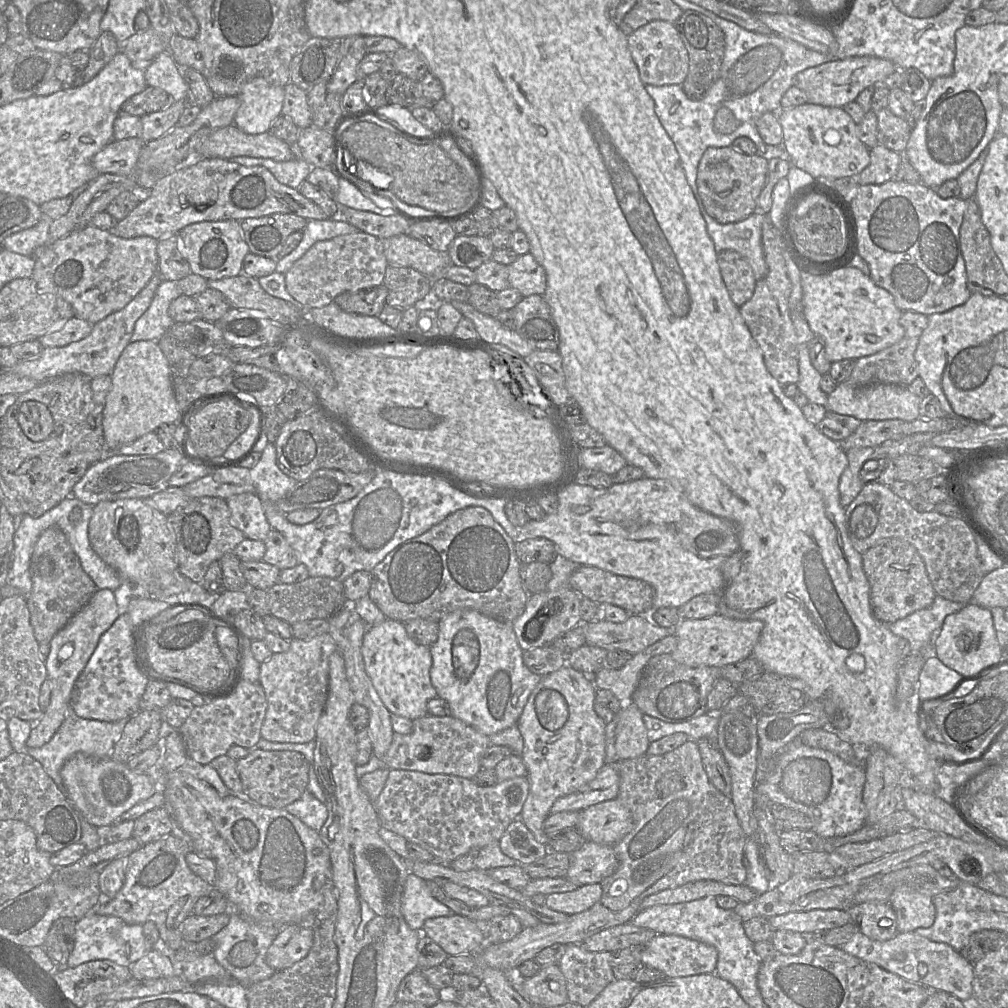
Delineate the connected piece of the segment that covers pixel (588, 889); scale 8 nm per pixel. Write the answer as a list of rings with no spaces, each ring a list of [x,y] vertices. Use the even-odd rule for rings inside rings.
[[[601,883],[582,885],[573,891],[549,894],[544,904],[570,916],[591,908],[601,899],[602,891]]]

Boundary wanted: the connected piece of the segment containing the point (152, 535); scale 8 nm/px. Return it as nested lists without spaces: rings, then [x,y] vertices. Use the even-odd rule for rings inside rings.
[[[120,499],[114,501],[101,501],[95,506],[93,506],[92,516],[88,525],[88,538],[92,549],[96,554],[110,567],[115,569],[123,582],[127,582],[132,585],[129,587],[129,598],[150,598],[150,594],[163,594],[165,596],[177,595],[183,591],[186,591],[189,588],[189,578],[183,576],[178,567],[176,560],[176,542],[175,542],[175,533],[169,523],[168,515],[160,512],[152,505],[149,504],[147,499]]]

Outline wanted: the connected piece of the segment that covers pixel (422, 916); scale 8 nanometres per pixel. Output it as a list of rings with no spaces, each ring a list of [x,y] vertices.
[[[413,873],[408,875],[405,882],[401,912],[408,926],[417,931],[422,930],[429,918],[454,915],[449,907],[432,896],[426,880]]]

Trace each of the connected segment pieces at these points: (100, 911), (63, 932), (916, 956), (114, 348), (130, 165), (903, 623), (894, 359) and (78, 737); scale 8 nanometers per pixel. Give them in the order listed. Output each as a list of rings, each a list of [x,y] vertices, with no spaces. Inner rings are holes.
[[[172,833],[162,839],[141,846],[128,856],[125,883],[120,891],[114,898],[108,898],[100,893],[99,901],[91,912],[98,915],[116,916],[130,925],[154,922],[160,934],[159,939],[162,939],[172,951],[180,949],[185,943],[182,938],[183,921],[192,914],[194,903],[200,897],[209,895],[214,890],[213,885],[206,883],[188,867],[185,860],[187,853],[188,844],[177,833]]]
[[[59,918],[51,926],[42,945],[57,971],[68,968],[68,958],[75,945],[76,922],[71,918]]]
[[[857,931],[841,948],[852,956],[877,964],[891,973],[910,982],[922,984],[930,990],[945,991],[967,1004],[973,998],[974,964],[946,943],[931,941],[914,931],[899,932],[887,941],[872,940]]]
[[[156,273],[126,306],[95,323],[86,337],[66,346],[44,348],[36,358],[19,361],[13,368],[3,370],[32,378],[38,382],[44,382],[53,377],[75,372],[84,374],[89,378],[111,375],[121,352],[131,342],[130,338],[135,322],[149,307],[161,282],[160,275]]]
[[[140,137],[112,141],[93,157],[92,165],[100,175],[132,176],[138,186],[151,190],[155,185],[155,177],[136,168],[144,145],[145,142]]]
[[[936,594],[929,607],[890,623],[888,627],[896,636],[908,641],[911,652],[922,653],[926,661],[936,657],[935,642],[944,619],[960,611],[965,605],[966,603],[951,601]]]
[[[903,311],[900,323],[905,330],[904,337],[894,345],[873,355],[855,360],[854,369],[846,381],[856,386],[876,383],[909,386],[918,377],[918,365],[915,360],[915,351],[920,337],[928,325],[928,316],[914,311]]]
[[[69,707],[64,721],[51,740],[39,748],[27,747],[26,753],[37,760],[55,784],[64,790],[60,774],[64,763],[76,753],[84,753],[94,758],[110,758],[113,747],[121,736],[128,720],[129,718],[125,718],[117,722],[105,722],[85,719],[77,716],[75,711]]]

